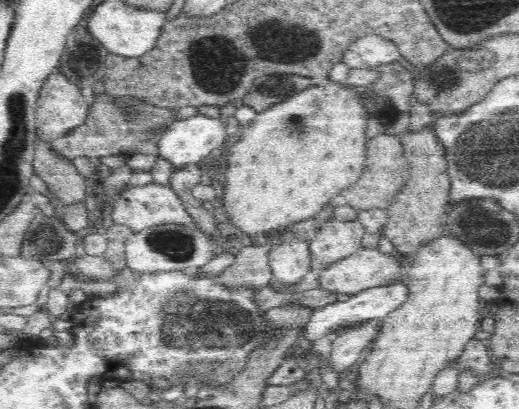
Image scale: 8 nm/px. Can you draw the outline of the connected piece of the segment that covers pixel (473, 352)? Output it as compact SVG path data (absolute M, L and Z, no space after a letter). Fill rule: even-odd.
M473 338L463 350L463 353L458 357L456 367L461 373L463 370L469 369L477 372L479 378L495 374L498 370L498 366L491 362L491 352L487 350L487 347L481 340Z

